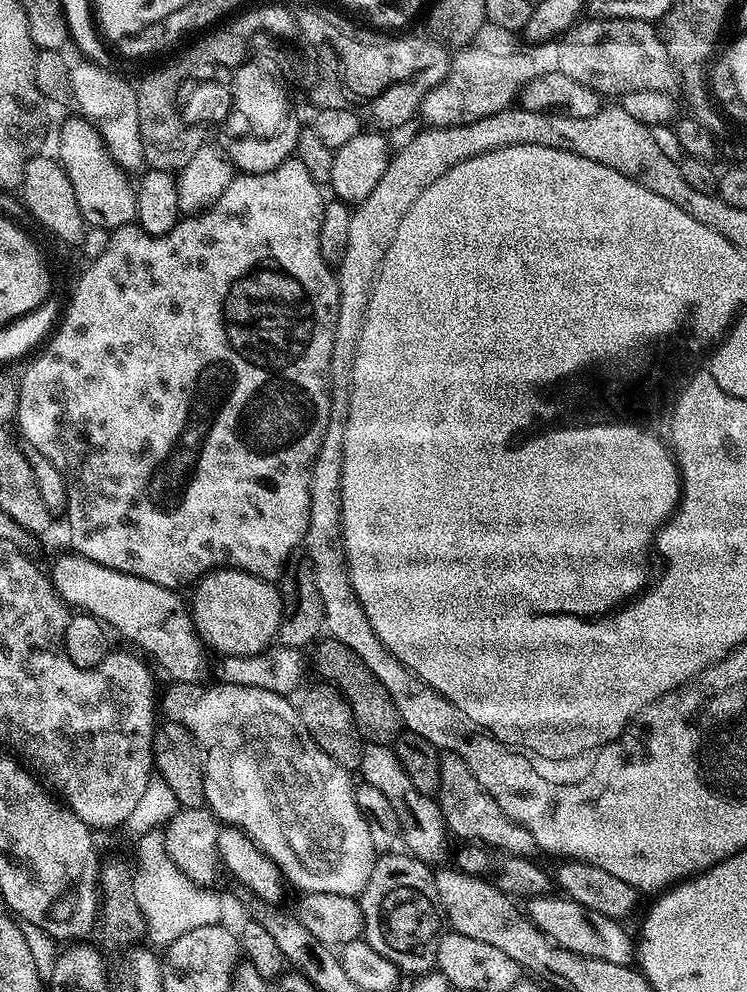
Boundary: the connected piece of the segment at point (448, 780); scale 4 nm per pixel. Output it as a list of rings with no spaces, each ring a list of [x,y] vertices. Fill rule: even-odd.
[[[441,751],[440,754],[440,790],[438,803],[444,823],[447,824],[449,833],[453,837],[461,836],[464,842],[475,842],[489,850],[495,850],[500,854],[511,854],[523,858],[531,857],[537,851],[534,838],[530,830],[523,828],[521,824],[513,824],[510,817],[482,790],[478,778],[470,774],[470,766],[458,758],[458,754]]]

